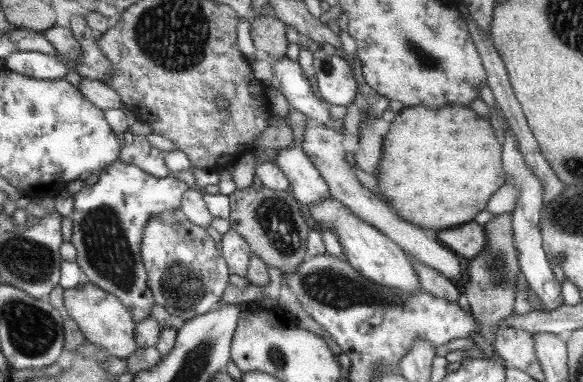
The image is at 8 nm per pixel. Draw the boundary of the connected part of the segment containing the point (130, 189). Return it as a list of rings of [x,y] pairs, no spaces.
[[[115,161],[114,164],[109,165],[107,168],[99,172],[98,175],[100,179],[97,183],[91,186],[86,185],[80,192],[73,195],[74,207],[71,217],[73,221],[73,235],[70,239],[70,243],[72,243],[72,245],[74,245],[74,247],[77,249],[77,260],[75,262],[78,263],[80,268],[82,268],[82,271],[84,274],[86,274],[88,281],[99,286],[99,288],[106,291],[106,293],[111,293],[112,295],[119,298],[119,300],[123,302],[123,304],[127,306],[129,310],[131,310],[132,317],[135,318],[135,321],[139,323],[142,320],[146,320],[148,317],[150,317],[152,308],[155,307],[155,296],[150,288],[150,275],[147,273],[146,265],[143,261],[144,232],[146,232],[148,223],[151,223],[152,220],[156,219],[156,216],[160,216],[160,214],[164,212],[176,211],[176,209],[181,208],[183,205],[183,197],[186,195],[189,187],[186,182],[179,180],[172,175],[164,178],[157,178],[140,168],[140,166],[128,164],[127,162],[122,161]]]

